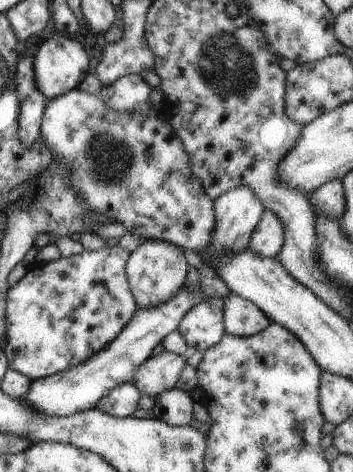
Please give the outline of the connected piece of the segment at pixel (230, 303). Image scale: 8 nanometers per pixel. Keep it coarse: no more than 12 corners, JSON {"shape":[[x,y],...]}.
{"shape":[[231,294],[222,301],[223,329],[249,337],[271,322],[255,304]]}

